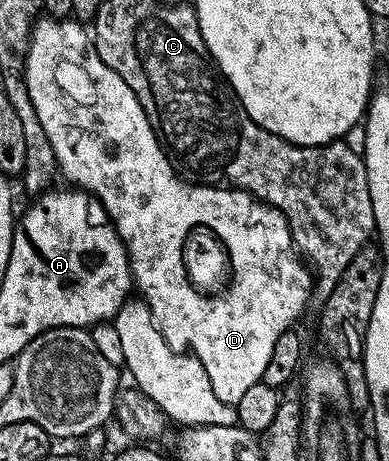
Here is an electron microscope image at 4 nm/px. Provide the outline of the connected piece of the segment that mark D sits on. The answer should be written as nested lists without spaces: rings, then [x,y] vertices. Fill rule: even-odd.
[[[42,16],[34,24],[33,34],[29,36],[29,50],[25,53],[25,82],[27,83],[27,91],[31,95],[31,103],[35,103],[35,115],[39,115],[39,123],[43,123],[43,131],[47,131],[47,139],[51,139],[51,147],[55,151],[58,170],[63,174],[63,177],[65,173],[66,179],[69,180],[66,182],[72,183],[82,191],[92,193],[101,204],[113,230],[117,232],[121,237],[121,242],[125,244],[125,249],[129,253],[129,269],[133,273],[133,284],[136,292],[142,293],[138,294],[149,306],[153,321],[157,324],[157,330],[172,349],[188,351],[196,357],[203,367],[203,371],[207,371],[207,379],[211,379],[213,394],[223,403],[236,407],[239,399],[243,399],[243,395],[249,388],[262,384],[267,371],[267,362],[271,360],[271,350],[275,348],[275,339],[279,339],[279,335],[283,335],[283,331],[292,329],[298,324],[296,321],[300,319],[301,312],[309,305],[309,296],[314,296],[315,293],[314,274],[293,243],[293,236],[289,230],[287,219],[272,205],[257,200],[253,194],[245,189],[194,183],[192,180],[189,180],[190,182],[184,181],[180,177],[182,174],[175,168],[154,122],[143,111],[135,91],[131,91],[128,83],[118,73],[111,71],[111,67],[107,67],[107,63],[103,63],[103,59],[99,59],[99,51],[93,46],[90,30],[84,24],[74,23],[69,19]],[[193,225],[209,225],[209,229],[213,229],[213,233],[221,233],[221,237],[225,237],[225,245],[229,245],[229,253],[233,253],[233,265],[237,265],[237,285],[233,285],[233,289],[229,289],[229,293],[225,293],[225,297],[217,297],[217,301],[205,301],[205,295],[197,297],[197,293],[193,293],[193,289],[189,289],[189,285],[185,285],[185,269],[181,269],[181,241],[185,241],[185,233],[189,233],[189,229],[193,229]]]

